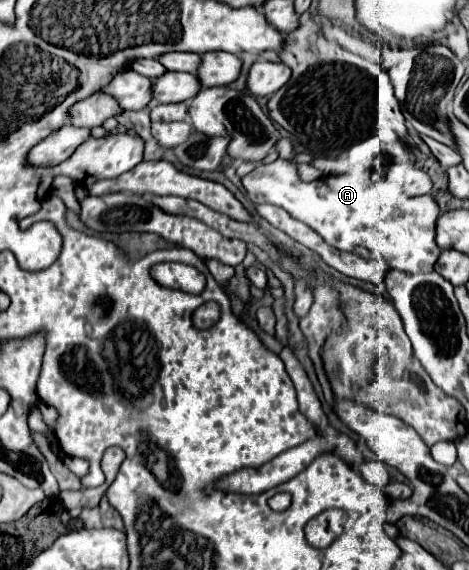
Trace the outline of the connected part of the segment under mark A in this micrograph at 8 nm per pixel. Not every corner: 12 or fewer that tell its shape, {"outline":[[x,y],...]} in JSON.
{"outline":[[257,165],[243,187],[341,251],[431,273],[433,195],[391,193],[373,169],[299,179]]}

